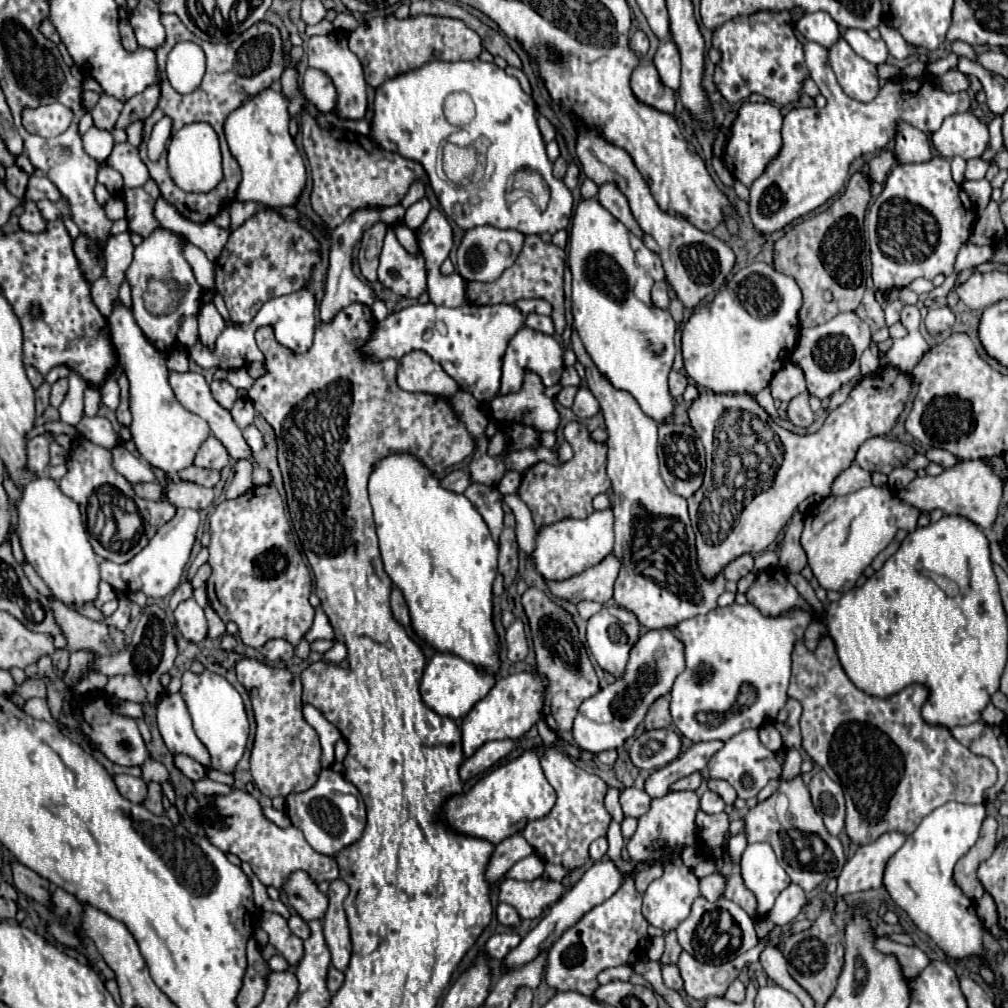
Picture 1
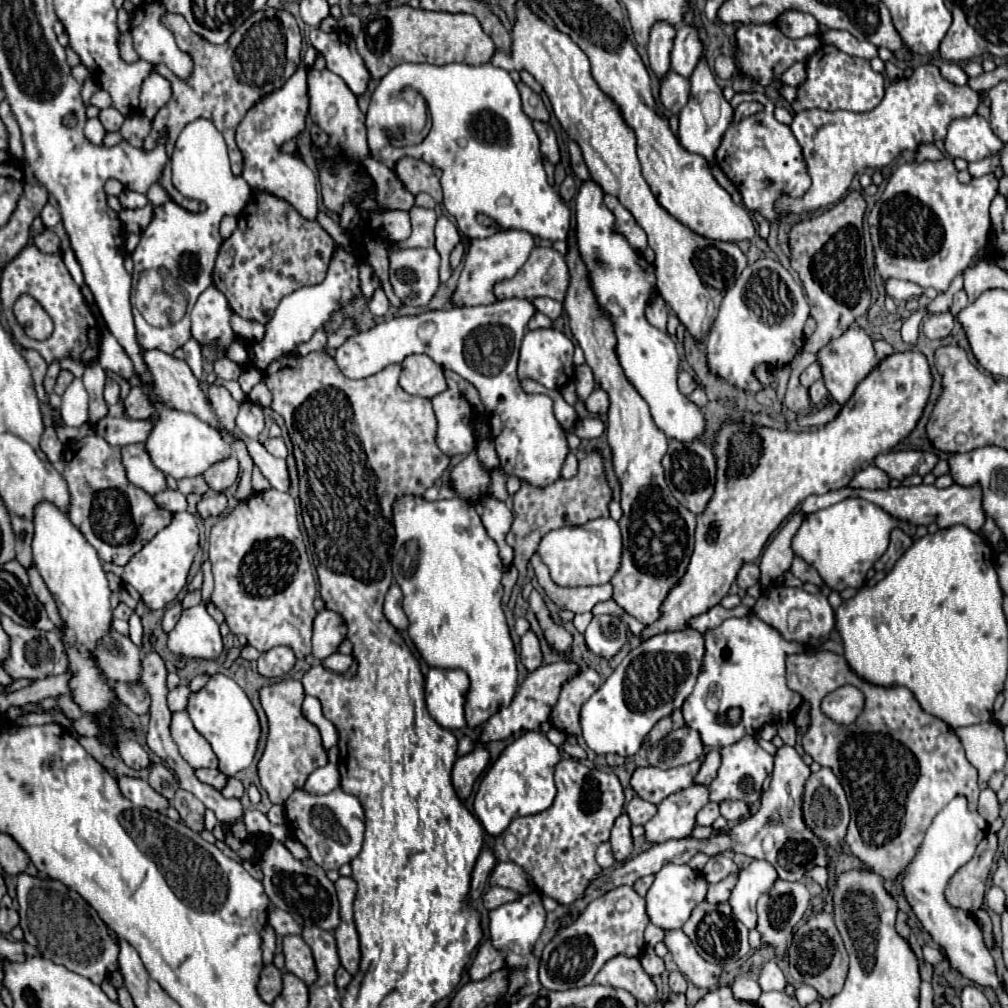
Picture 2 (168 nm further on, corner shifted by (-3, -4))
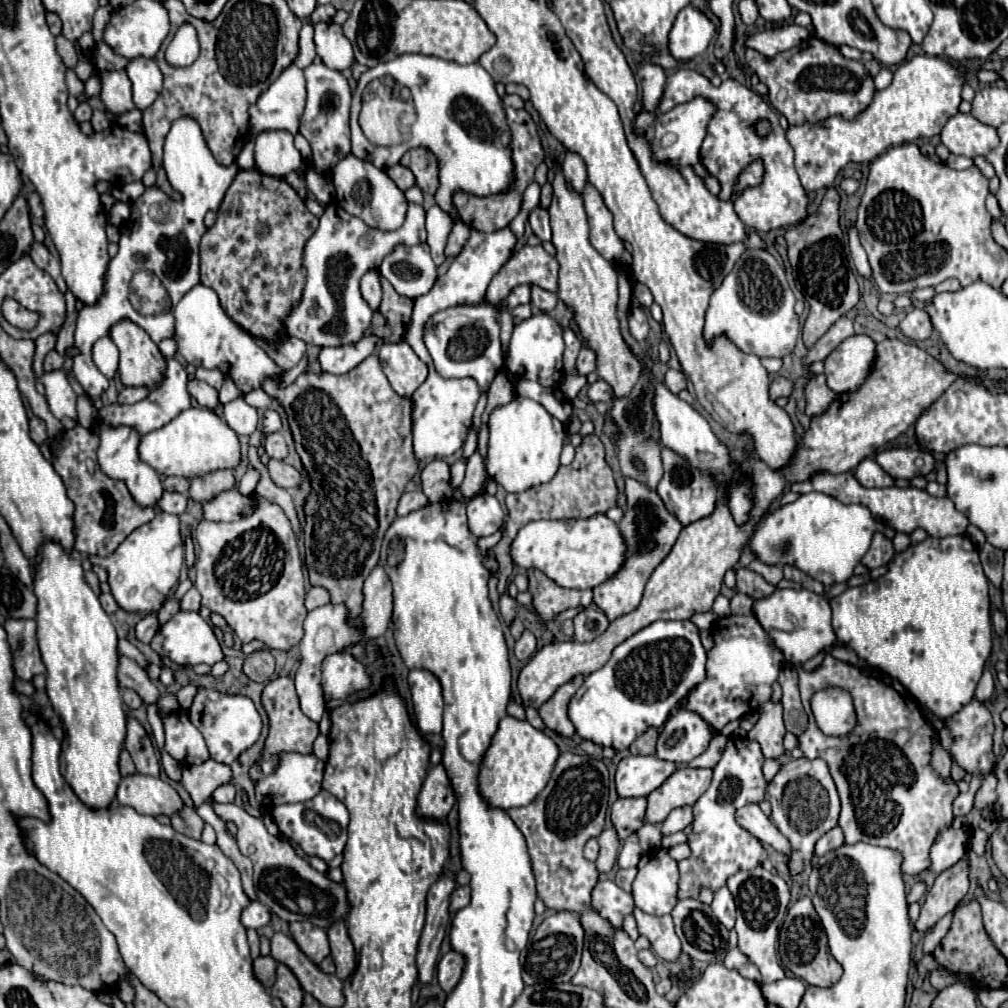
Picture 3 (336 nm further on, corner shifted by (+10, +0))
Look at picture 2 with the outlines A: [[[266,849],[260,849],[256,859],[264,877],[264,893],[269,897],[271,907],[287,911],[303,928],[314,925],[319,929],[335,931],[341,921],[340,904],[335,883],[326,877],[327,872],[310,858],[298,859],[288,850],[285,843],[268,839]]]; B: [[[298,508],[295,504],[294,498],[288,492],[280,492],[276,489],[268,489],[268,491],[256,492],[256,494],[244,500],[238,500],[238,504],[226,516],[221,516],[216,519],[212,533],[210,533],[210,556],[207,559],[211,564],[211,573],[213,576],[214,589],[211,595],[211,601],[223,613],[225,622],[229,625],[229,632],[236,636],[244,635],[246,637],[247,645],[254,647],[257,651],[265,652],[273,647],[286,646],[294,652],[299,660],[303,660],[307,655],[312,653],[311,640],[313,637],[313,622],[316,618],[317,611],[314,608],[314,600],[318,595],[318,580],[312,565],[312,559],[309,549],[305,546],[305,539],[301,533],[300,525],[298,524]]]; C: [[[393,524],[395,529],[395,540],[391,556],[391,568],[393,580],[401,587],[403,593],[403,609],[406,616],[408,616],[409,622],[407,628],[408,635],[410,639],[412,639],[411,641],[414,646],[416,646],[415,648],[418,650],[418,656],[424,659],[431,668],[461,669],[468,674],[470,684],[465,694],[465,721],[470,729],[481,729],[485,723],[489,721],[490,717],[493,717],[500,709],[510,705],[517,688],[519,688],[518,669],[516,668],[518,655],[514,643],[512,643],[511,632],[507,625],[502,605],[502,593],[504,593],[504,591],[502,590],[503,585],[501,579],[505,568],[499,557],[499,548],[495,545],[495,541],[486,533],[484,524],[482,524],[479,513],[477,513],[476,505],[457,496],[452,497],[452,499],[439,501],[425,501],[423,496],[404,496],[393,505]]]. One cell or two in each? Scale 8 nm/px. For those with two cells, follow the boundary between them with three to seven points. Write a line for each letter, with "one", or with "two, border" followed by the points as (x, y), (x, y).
A: one
B: one
C: one

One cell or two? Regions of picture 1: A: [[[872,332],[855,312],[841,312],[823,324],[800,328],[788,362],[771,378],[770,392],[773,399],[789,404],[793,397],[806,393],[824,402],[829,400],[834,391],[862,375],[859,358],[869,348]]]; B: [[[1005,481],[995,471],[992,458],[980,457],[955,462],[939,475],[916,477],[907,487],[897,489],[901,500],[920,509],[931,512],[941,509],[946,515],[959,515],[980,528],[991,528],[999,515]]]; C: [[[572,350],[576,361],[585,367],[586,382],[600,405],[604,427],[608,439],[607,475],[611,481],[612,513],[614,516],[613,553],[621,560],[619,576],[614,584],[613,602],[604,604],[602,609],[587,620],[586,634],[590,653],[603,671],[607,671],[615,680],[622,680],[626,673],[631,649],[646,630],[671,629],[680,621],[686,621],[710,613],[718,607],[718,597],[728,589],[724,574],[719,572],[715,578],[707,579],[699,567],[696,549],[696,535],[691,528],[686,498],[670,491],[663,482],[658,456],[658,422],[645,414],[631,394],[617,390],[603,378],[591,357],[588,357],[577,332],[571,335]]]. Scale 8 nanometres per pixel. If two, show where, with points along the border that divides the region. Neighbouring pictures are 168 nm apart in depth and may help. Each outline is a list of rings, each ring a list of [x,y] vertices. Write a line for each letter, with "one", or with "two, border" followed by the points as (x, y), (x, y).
A: two, border (788, 362), (790, 361), (802, 373), (806, 392)
B: one
C: two, border (612, 602), (628, 608), (634, 614), (643, 630)

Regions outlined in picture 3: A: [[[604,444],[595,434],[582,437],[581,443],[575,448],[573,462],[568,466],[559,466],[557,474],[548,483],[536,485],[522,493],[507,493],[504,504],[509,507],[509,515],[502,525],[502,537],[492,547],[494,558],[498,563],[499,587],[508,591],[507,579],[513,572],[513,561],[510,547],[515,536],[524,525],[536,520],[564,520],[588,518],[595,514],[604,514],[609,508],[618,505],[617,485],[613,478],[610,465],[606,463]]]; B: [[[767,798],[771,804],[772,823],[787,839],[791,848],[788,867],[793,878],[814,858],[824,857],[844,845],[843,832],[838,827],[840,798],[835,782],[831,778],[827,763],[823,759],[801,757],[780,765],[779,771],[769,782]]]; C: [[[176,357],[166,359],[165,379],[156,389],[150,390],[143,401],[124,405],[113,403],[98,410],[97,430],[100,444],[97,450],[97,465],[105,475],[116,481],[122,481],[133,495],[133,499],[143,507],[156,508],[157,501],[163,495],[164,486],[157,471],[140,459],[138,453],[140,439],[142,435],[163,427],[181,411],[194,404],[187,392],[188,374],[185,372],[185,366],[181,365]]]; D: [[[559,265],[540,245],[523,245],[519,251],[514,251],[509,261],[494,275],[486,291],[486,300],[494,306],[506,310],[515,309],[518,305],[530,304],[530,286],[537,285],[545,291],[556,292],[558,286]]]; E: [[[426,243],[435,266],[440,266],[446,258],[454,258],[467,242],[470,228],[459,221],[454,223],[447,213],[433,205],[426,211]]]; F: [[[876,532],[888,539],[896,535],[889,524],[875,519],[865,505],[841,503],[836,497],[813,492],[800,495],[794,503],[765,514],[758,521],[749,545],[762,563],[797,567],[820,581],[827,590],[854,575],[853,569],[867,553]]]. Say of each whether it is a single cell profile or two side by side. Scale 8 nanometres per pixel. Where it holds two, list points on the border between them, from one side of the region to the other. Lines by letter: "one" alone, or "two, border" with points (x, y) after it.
A: one
B: two, border (837, 826), (829, 829), (816, 842), (813, 848), (814, 857)
C: two, border (98, 425), (130, 426), (141, 435)
D: two, border (529, 286), (527, 284), (519, 284), (500, 302), (500, 305)
E: two, border (454, 223), (449, 231), (443, 250), (446, 257)
F: one

